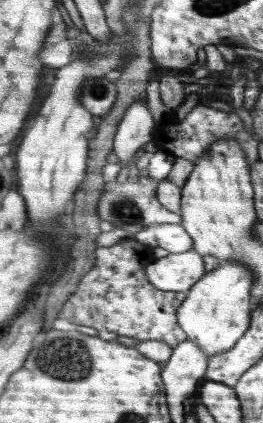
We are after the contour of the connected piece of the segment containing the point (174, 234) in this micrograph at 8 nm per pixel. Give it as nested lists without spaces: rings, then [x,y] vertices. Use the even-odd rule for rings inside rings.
[[[154,224],[132,235],[132,239],[139,241],[150,249],[162,247],[170,254],[184,253],[193,249],[193,239],[186,233],[181,224]]]

